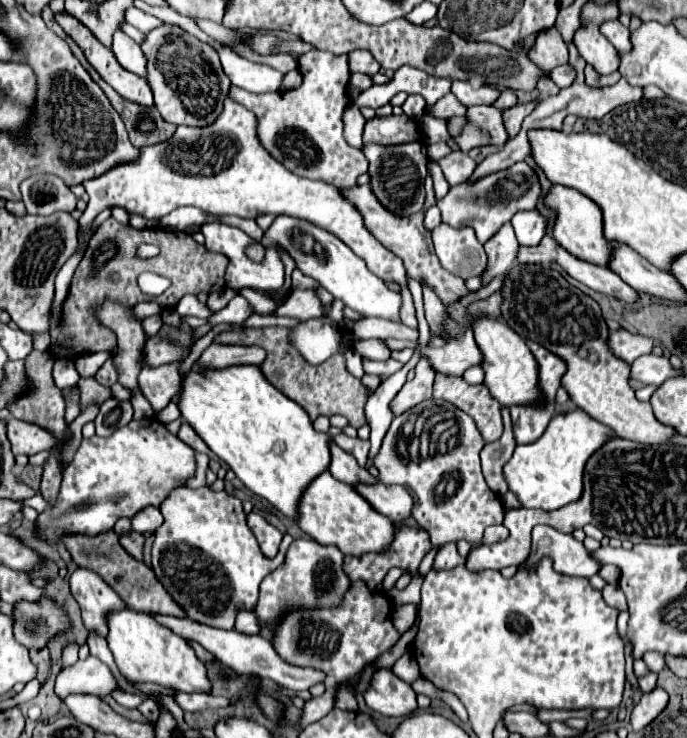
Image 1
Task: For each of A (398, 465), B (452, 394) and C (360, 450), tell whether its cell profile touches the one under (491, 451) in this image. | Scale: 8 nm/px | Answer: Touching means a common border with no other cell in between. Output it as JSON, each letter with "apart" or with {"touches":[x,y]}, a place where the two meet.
{"A":{"touches":[484,476]},"B":{"touches":[503,427]},"C":"apart"}

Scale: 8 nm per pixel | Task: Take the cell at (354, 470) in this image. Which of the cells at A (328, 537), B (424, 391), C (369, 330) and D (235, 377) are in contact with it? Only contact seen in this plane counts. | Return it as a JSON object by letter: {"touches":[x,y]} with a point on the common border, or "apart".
{"A":{"touches":[338,479]},"B":"apart","C":"apart","D":{"touches":[330,454]}}

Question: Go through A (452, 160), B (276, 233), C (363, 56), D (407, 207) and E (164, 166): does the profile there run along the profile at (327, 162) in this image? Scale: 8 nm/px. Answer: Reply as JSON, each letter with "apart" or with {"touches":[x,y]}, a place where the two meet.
{"A":"apart","B":"apart","C":{"touches":[348,64]},"D":{"touches":[366,158]},"E":{"touches":[257,125]}}

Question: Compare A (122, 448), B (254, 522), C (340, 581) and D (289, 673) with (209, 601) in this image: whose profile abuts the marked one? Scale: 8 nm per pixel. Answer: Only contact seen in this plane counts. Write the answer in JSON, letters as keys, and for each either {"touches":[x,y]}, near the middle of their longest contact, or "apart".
{"A":{"touches":[170,495]},"B":{"touches":[259,544]},"C":{"touches":[271,572]},"D":{"touches":[208,625]}}

